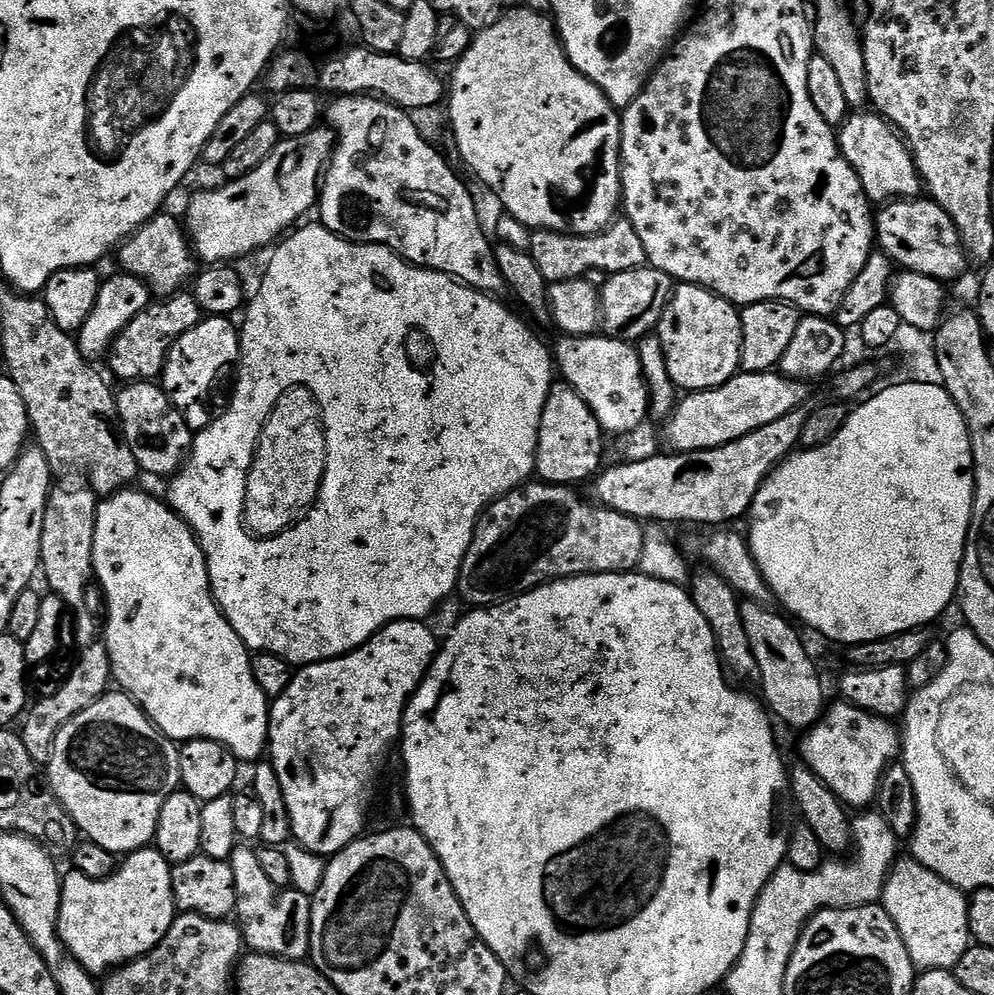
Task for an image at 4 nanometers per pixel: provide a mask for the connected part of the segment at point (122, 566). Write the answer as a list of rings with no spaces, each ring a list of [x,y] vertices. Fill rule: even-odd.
[[[136,490],[113,492],[111,496],[101,499],[96,506],[96,525],[94,526],[92,570],[98,584],[100,580],[101,586],[104,587],[104,596],[108,599],[108,625],[106,623],[103,625],[102,635],[104,645],[106,645],[110,654],[115,683],[139,704],[140,709],[156,725],[156,729],[163,736],[168,737],[169,740],[173,742],[213,740],[232,751],[236,755],[237,761],[259,761],[263,757],[260,755],[263,752],[265,755],[268,748],[270,701],[266,694],[262,694],[262,686],[258,686],[258,682],[254,682],[250,649],[244,645],[242,638],[238,638],[234,626],[230,626],[230,622],[224,617],[220,607],[216,605],[216,599],[212,596],[212,587],[208,577],[208,563],[191,528],[163,499],[160,499],[161,501],[155,500],[154,497],[147,496],[144,492],[132,491]]]

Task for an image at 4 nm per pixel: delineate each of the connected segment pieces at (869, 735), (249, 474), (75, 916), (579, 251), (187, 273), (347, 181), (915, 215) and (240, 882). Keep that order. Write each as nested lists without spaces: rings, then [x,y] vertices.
[[[847,702],[839,703],[829,703],[823,709],[820,719],[810,730],[803,733],[804,745],[801,746],[800,752],[804,756],[801,757],[803,763],[807,764],[814,774],[818,774],[824,785],[840,799],[841,804],[852,810],[864,810],[871,805],[868,804],[871,800],[873,803],[877,799],[880,779],[884,776],[885,770],[899,757],[900,732],[891,720],[884,720]]]
[[[280,388],[280,396],[272,400],[248,468],[244,468],[244,496],[240,496],[240,528],[248,540],[262,544],[262,538],[276,538],[282,526],[294,516],[312,516],[325,505],[324,476],[326,476],[326,418],[318,418],[314,408],[314,394],[306,388]]]
[[[154,846],[147,848],[140,848],[136,852],[127,853],[128,860],[119,865],[112,875],[105,880],[95,880],[94,878],[86,878],[86,874],[72,870],[69,871],[69,876],[65,875],[62,880],[62,887],[60,889],[60,913],[58,914],[58,930],[60,931],[60,941],[64,943],[65,948],[73,956],[87,972],[92,973],[93,976],[100,978],[105,974],[111,973],[113,970],[130,963],[132,960],[137,960],[138,957],[144,956],[148,952],[152,952],[162,942],[162,938],[166,938],[166,934],[170,930],[170,926],[176,921],[178,909],[176,906],[176,899],[172,893],[172,870],[173,865],[168,863],[168,859],[157,850]]]
[[[617,218],[595,236],[574,236],[562,232],[536,230],[530,236],[530,251],[542,278],[552,284],[563,280],[578,280],[587,277],[590,270],[614,273],[645,267],[648,255],[642,246],[642,238],[626,218]]]
[[[157,214],[145,222],[137,232],[133,232],[119,245],[119,271],[126,276],[138,278],[145,284],[149,293],[156,298],[167,298],[183,292],[193,283],[197,275],[198,257],[186,235],[186,228],[172,216]]]
[[[341,96],[331,102],[333,104],[326,108],[326,120],[337,145],[332,149],[330,163],[322,176],[318,197],[319,223],[345,240],[354,240],[357,244],[381,244],[410,264],[444,272],[479,292],[503,297],[506,285],[496,265],[493,241],[488,241],[480,225],[476,200],[471,190],[456,177],[455,170],[440,157],[439,150],[428,144],[419,126],[412,121],[415,119],[397,104],[375,96]]]
[[[931,198],[893,200],[883,205],[874,216],[874,240],[879,251],[885,252],[893,265],[906,272],[949,282],[970,268],[968,254],[960,243],[960,235],[950,214]]]
[[[237,846],[232,852],[231,866],[234,870],[234,890],[236,891],[235,919],[242,933],[245,945],[249,944],[252,952],[260,952],[263,956],[277,956],[283,960],[304,962],[309,959],[312,951],[312,902],[311,899],[295,890],[281,890],[266,878],[262,866],[258,866],[258,858],[248,846]]]

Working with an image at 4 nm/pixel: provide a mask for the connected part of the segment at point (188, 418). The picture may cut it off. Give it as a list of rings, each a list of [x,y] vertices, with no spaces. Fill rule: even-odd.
[[[208,316],[207,318],[201,319],[198,326],[194,326],[186,334],[182,334],[182,338],[178,338],[178,342],[174,342],[174,346],[168,352],[168,360],[164,364],[164,371],[162,373],[162,387],[166,395],[170,398],[170,402],[178,409],[178,411],[184,415],[184,421],[190,426],[200,426],[205,422],[211,422],[220,415],[228,406],[230,399],[230,385],[234,380],[234,373],[237,371],[240,362],[240,333],[237,325],[232,325],[233,321],[226,316]]]

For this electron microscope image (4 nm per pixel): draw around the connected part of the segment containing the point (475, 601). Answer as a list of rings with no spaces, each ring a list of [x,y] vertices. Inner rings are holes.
[[[525,482],[520,487],[515,488],[513,492],[508,492],[505,496],[499,496],[495,502],[484,509],[480,519],[476,522],[476,529],[470,542],[470,550],[466,550],[466,558],[460,567],[460,577],[456,583],[456,592],[458,596],[468,603],[468,606],[491,606],[493,604],[502,604],[513,596],[521,596],[524,592],[529,592],[532,588],[538,588],[542,584],[553,580],[567,580],[569,576],[595,576],[598,572],[630,572],[639,569],[640,559],[642,558],[642,546],[644,545],[645,525],[632,516],[623,516],[614,510],[604,508],[591,499],[579,496],[577,489],[572,486],[562,484],[545,484],[543,482]]]

